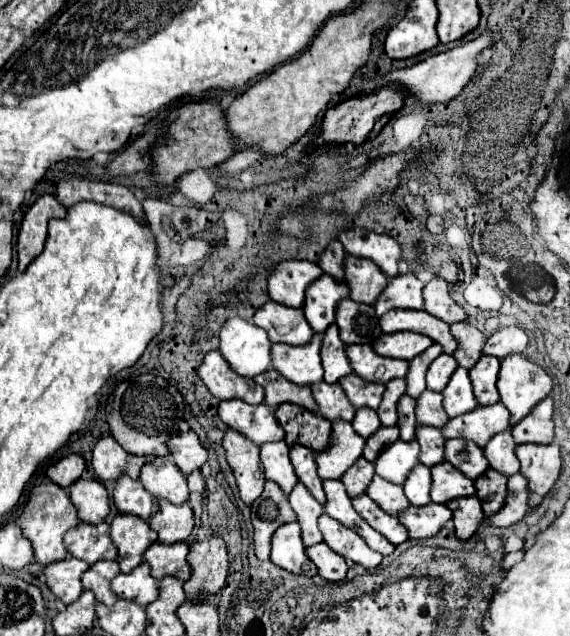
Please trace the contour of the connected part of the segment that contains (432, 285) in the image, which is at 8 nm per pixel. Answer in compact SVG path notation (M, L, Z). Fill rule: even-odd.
M434 277L430 283L426 283L424 287L424 309L430 315L436 315L438 319L446 321L446 323L458 323L464 321L468 315L466 311L454 303L454 299L448 293L448 283L440 277Z

